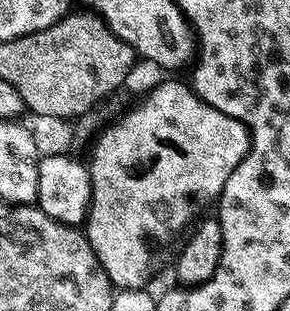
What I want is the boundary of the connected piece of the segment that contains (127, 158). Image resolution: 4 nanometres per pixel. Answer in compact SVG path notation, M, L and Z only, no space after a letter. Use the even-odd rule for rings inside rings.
M186 81L157 83L144 96L143 102L137 103L128 114L121 115L116 122L110 122L108 121L98 131L97 137L93 142L95 147L91 150L91 158L89 157L91 207L87 213L85 233L89 244L93 248L93 252L97 256L97 260L101 264L101 268L105 268L111 285L119 290L141 290L148 285L147 281L151 278L151 265L155 262L151 249L154 246L161 245L162 242L173 241L183 229L185 229L184 231L188 229L187 222L192 221L191 223L194 223L204 213L202 210L210 202L212 205L218 199L220 192L225 188L225 180L229 180L229 176L233 176L233 168L237 168L237 164L241 164L241 160L246 156L247 151L251 149L251 134L247 131L243 122L239 122L233 116L225 116L225 112L217 112L217 108L202 102Z

